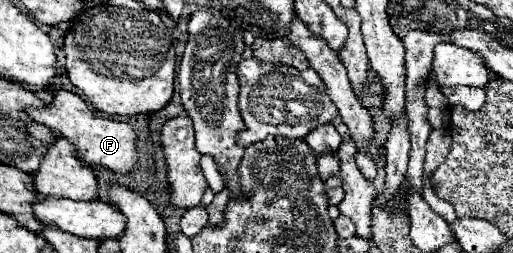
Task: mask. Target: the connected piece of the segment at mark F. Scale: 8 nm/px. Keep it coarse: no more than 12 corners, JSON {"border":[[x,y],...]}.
{"border":[[56,90],[40,124],[60,132],[88,166],[130,174],[134,126],[104,118],[68,90]]}

